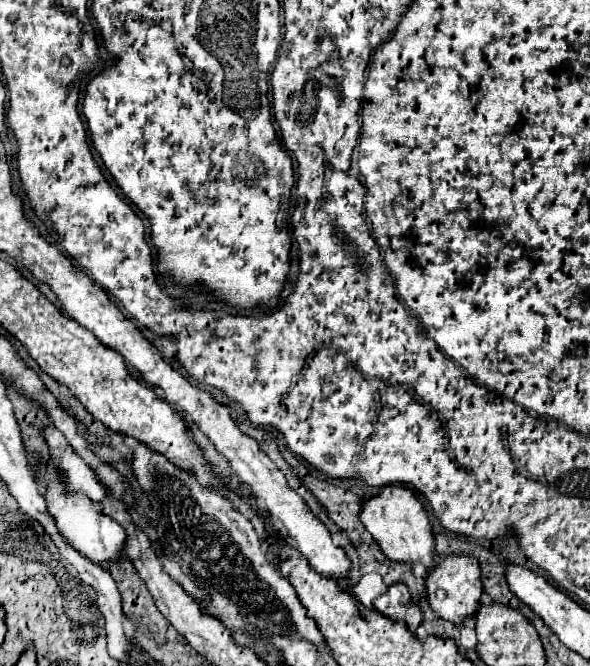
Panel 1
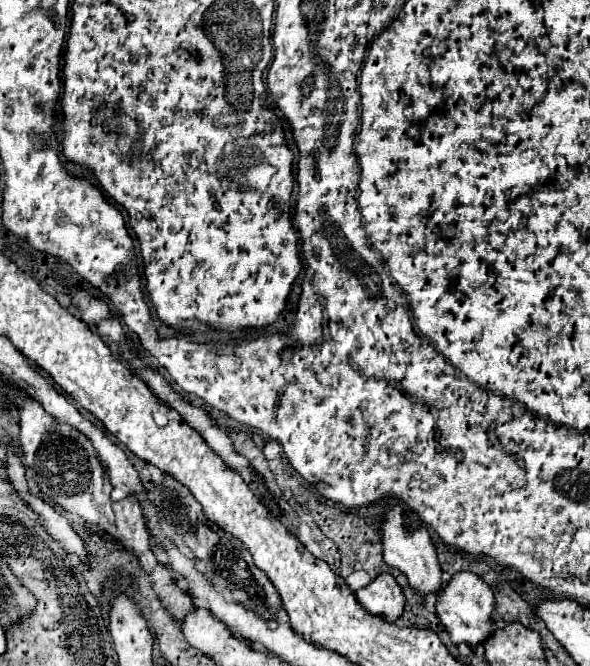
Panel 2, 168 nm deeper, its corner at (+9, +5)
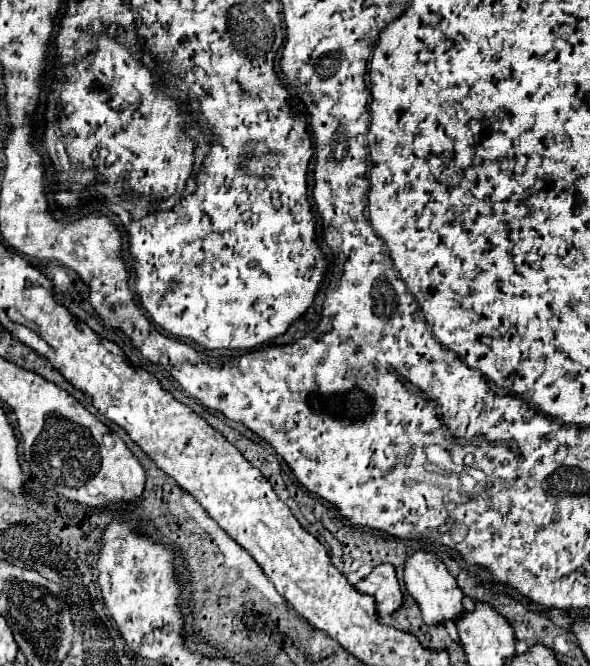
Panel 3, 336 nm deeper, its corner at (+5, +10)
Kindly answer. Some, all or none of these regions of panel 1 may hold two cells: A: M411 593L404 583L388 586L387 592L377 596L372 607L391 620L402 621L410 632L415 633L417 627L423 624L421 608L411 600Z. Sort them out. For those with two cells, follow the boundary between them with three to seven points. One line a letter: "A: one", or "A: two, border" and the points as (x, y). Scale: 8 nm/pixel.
A: one

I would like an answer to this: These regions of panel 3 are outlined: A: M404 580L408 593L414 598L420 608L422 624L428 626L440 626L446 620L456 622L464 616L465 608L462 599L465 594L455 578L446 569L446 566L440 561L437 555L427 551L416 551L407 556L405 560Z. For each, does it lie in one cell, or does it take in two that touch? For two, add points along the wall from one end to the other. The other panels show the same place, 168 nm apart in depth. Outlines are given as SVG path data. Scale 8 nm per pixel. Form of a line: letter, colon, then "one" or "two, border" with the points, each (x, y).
A: one

